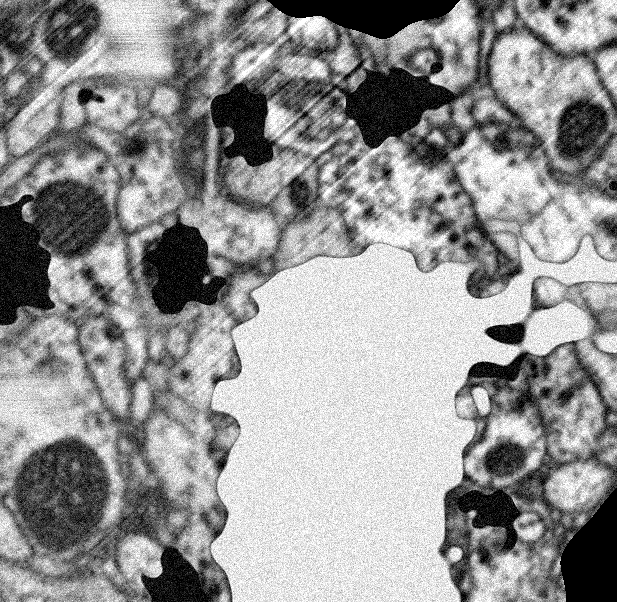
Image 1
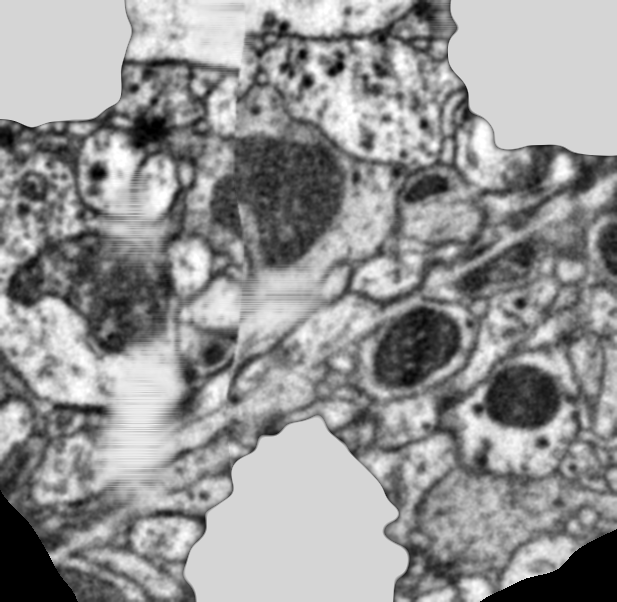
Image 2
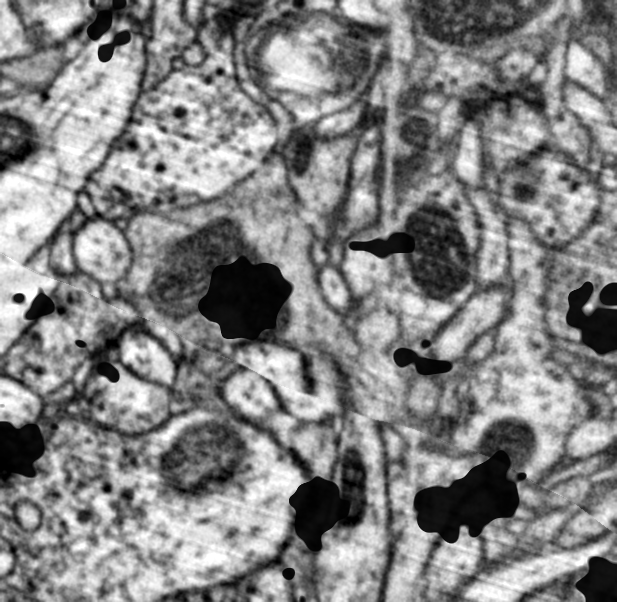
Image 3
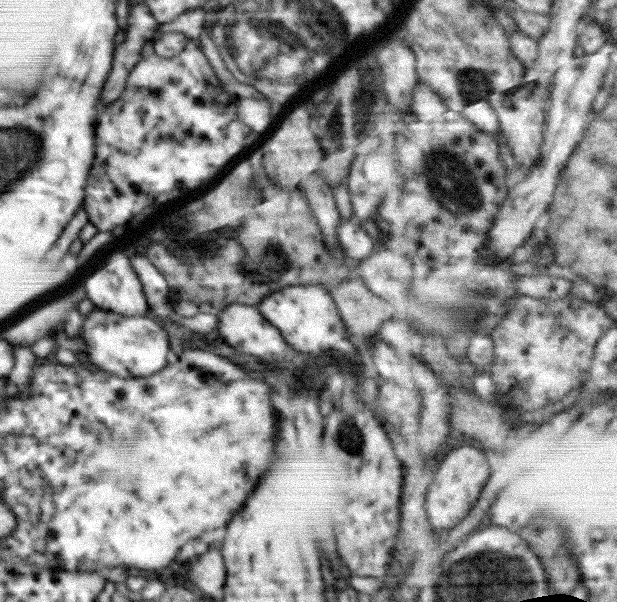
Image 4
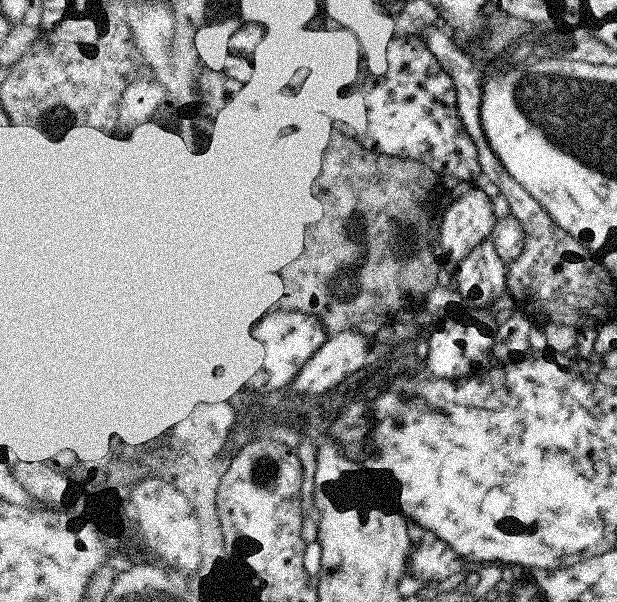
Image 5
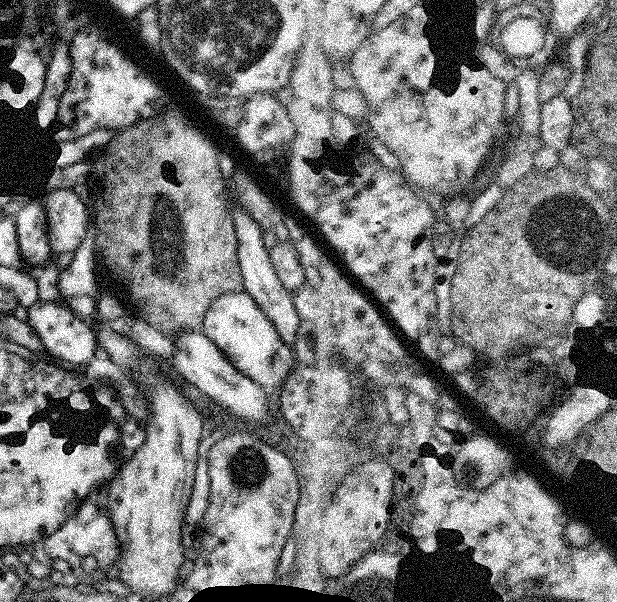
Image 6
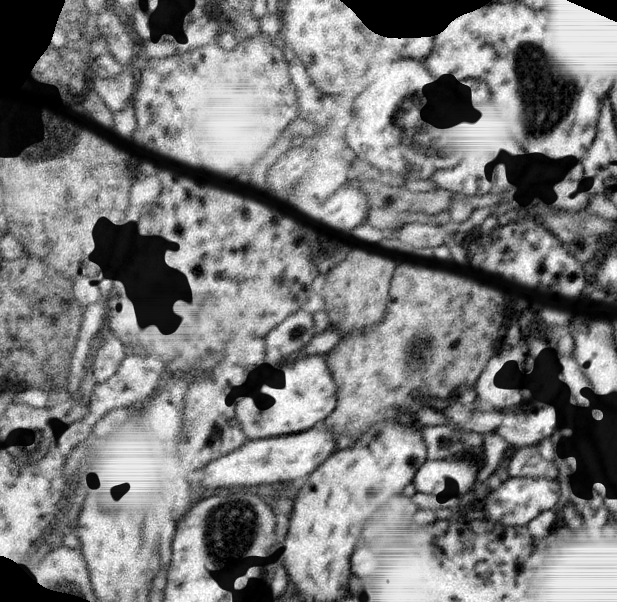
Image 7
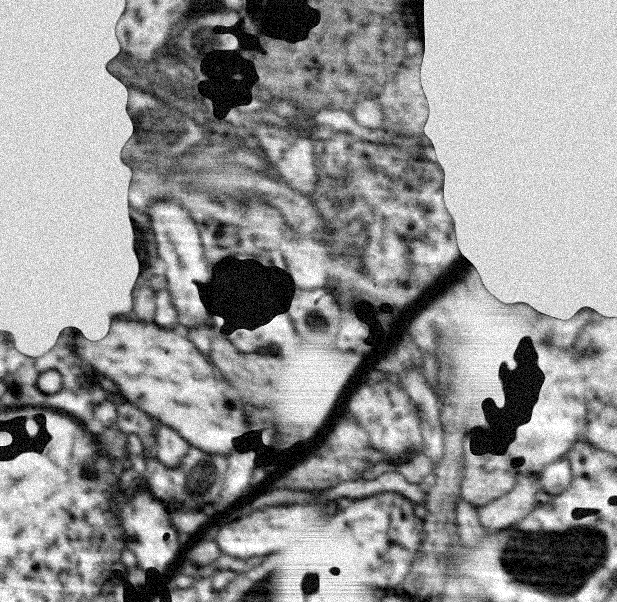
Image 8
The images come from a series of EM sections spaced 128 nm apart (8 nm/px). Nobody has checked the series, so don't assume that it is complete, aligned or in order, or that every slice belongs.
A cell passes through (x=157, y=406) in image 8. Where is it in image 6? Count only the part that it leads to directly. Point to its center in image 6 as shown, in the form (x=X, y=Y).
(x=149, y=499)

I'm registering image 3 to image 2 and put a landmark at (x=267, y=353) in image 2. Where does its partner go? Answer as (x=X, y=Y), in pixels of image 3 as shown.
(x=349, y=371)

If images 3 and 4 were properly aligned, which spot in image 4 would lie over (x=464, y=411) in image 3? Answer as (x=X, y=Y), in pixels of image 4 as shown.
(x=494, y=336)

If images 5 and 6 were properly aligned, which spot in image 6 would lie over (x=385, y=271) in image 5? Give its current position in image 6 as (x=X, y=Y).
(x=134, y=252)

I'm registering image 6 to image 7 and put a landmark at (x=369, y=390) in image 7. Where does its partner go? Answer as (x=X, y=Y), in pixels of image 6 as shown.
(x=183, y=295)

